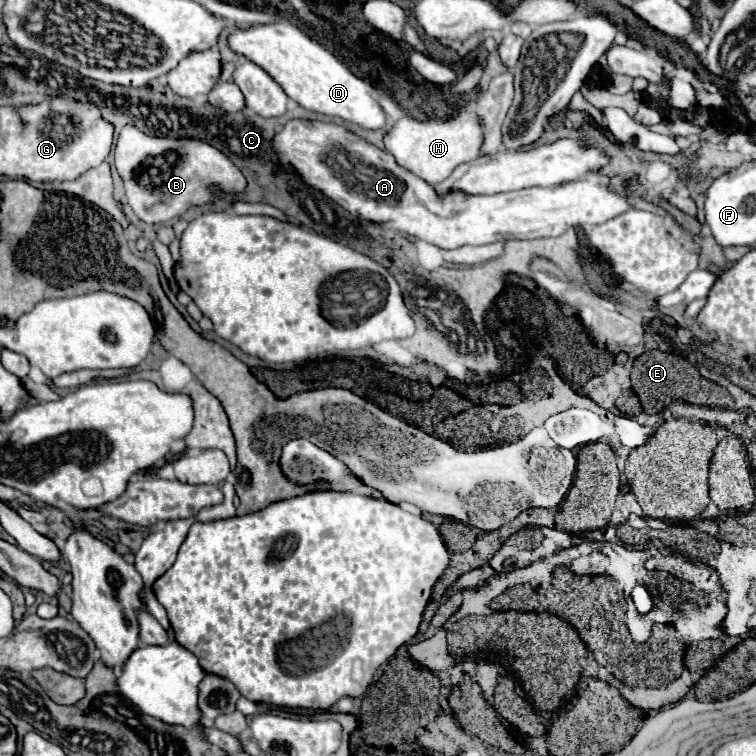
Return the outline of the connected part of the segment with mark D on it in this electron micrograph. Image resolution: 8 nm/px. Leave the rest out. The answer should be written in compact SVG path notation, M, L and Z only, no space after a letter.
M281 20L267 26L235 30L229 36L229 46L269 72L283 86L287 96L305 110L337 116L365 130L381 130L385 126L385 112L375 96L375 86L365 78L357 78L333 52L309 38L295 24Z

